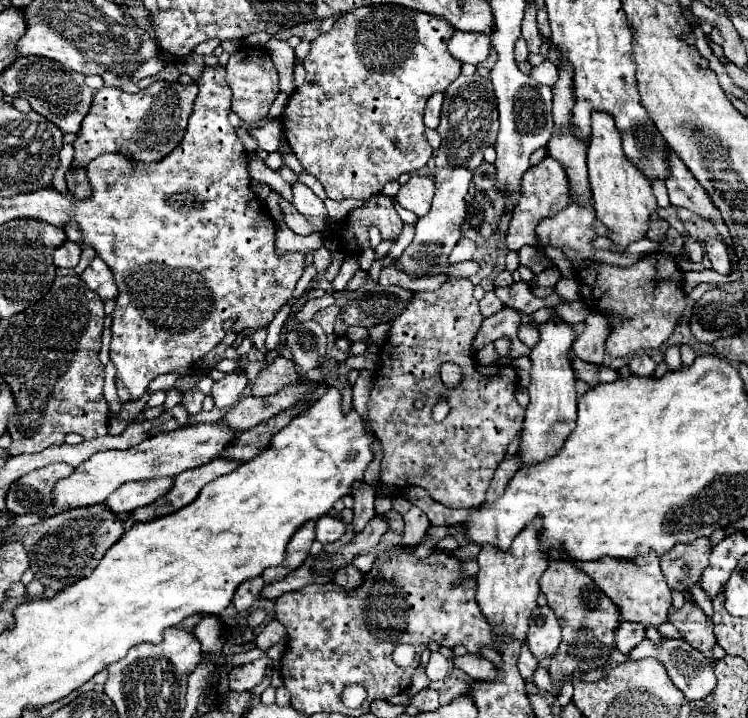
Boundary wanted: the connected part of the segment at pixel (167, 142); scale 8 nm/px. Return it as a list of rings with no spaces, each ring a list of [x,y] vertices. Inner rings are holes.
[[[162,80],[138,90],[136,94],[128,94],[118,88],[98,90],[90,106],[90,112],[82,120],[82,128],[76,134],[76,140],[72,142],[72,168],[86,168],[90,160],[108,152],[126,152],[126,156],[134,156],[134,160],[138,162],[162,160],[182,142],[196,94],[196,84]]]

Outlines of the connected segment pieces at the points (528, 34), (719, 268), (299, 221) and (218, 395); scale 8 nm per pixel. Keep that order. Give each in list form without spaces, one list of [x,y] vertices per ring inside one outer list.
[[[536,4],[526,6],[526,16],[524,16],[524,22],[522,22],[522,38],[528,42],[528,52],[538,54],[540,32],[536,28]]]
[[[710,238],[704,242],[704,246],[706,246],[706,256],[708,256],[712,268],[720,274],[730,274],[732,266],[730,266],[730,256],[728,256],[724,242],[718,238]]]
[[[282,198],[280,206],[282,206],[282,212],[284,212],[284,222],[286,222],[286,226],[288,226],[292,232],[296,232],[296,234],[300,234],[300,236],[312,234],[310,222],[308,222],[290,202],[286,202],[286,200]]]
[[[230,372],[222,380],[214,382],[210,396],[212,396],[216,408],[230,408],[230,406],[234,406],[240,400],[246,384],[248,384],[246,374],[238,374],[238,372]]]

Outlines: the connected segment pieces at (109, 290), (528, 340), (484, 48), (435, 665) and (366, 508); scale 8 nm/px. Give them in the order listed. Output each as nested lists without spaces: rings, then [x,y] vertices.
[[[94,258],[92,264],[84,270],[84,274],[80,276],[82,282],[92,290],[96,292],[104,302],[112,300],[116,296],[116,284],[114,284],[114,278],[110,276],[110,268],[106,266],[106,262],[102,258]]]
[[[522,325],[518,328],[518,338],[529,348],[533,348],[539,340],[539,332],[532,325]]]
[[[456,32],[452,40],[448,42],[448,50],[454,58],[468,64],[480,64],[486,60],[492,52],[490,36],[488,34],[476,34],[476,32]]]
[[[432,652],[430,662],[426,666],[426,674],[430,680],[442,680],[450,670],[450,662],[440,654],[440,652]]]
[[[364,484],[362,488],[358,488],[358,492],[350,492],[350,496],[354,498],[354,532],[360,532],[374,516],[376,490],[372,490],[370,484]]]

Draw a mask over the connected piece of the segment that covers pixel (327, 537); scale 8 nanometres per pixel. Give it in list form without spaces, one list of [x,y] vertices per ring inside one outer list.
[[[326,514],[326,516],[318,518],[318,522],[316,522],[316,540],[322,544],[332,544],[344,534],[344,530],[346,530],[346,526],[342,520],[336,520]]]

